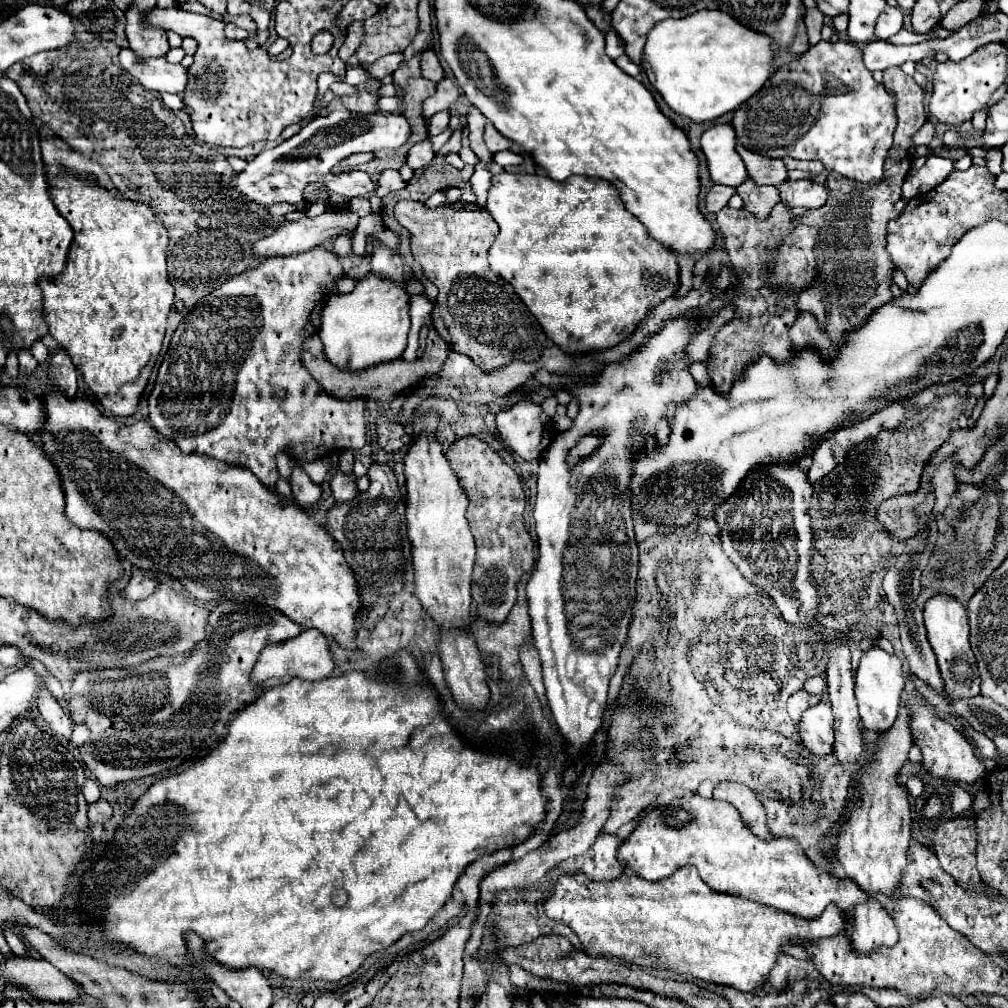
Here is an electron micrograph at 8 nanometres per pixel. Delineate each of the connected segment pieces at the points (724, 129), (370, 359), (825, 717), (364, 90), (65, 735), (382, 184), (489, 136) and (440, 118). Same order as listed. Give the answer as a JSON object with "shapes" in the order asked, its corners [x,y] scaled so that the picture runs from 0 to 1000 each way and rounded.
{"shapes":[[[[713,123],[697,131],[695,149],[701,157],[703,175],[709,183],[731,187],[741,179],[739,163],[729,149],[729,129],[723,123]]],[[[364,272],[354,278],[354,284],[346,292],[328,292],[318,310],[316,335],[320,339],[320,353],[334,365],[362,367],[380,359],[392,359],[398,355],[404,343],[406,331],[406,294],[396,282]]],[[[813,696],[811,700],[801,702],[793,716],[793,728],[795,728],[795,736],[807,750],[811,752],[822,750],[826,746],[824,700],[818,696]]],[[[367,72],[366,80],[364,82],[358,82],[356,87],[356,93],[352,95],[338,95],[338,103],[342,107],[346,107],[348,111],[373,111],[374,110],[374,99],[376,99],[376,93],[374,89],[378,86],[378,82],[375,78],[370,77]]],[[[39,685],[37,688],[37,698],[39,698],[39,708],[41,712],[49,718],[49,722],[55,726],[57,732],[61,734],[68,734],[70,732],[70,712],[68,708],[63,704],[63,700],[53,692],[53,688],[49,685]]],[[[382,169],[382,171],[378,173],[378,177],[376,177],[376,183],[374,183],[372,192],[374,192],[376,196],[380,196],[380,194],[384,194],[386,190],[392,190],[392,188],[398,188],[398,187],[402,187],[402,181],[398,179],[396,171],[394,171],[394,169]]],[[[487,121],[481,125],[481,141],[489,153],[495,149],[505,149],[505,143],[507,143],[507,139],[501,137]]],[[[441,109],[441,111],[438,111],[438,113],[432,113],[428,119],[426,119],[426,133],[430,135],[430,133],[438,133],[441,127],[443,127],[443,123],[445,123],[445,111]]]]}

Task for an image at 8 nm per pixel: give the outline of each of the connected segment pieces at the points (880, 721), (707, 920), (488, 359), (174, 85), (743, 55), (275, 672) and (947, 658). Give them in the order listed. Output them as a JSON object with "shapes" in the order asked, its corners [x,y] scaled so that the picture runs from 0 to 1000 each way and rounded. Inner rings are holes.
{"shapes":[[[[870,641],[860,645],[852,655],[852,663],[848,667],[848,692],[852,698],[852,710],[856,722],[866,724],[870,728],[880,726],[890,714],[890,704],[894,698],[896,685],[898,685],[898,667],[894,651],[880,649]]],[[[680,859],[664,871],[652,875],[618,867],[608,875],[580,873],[580,877],[574,877],[568,869],[559,867],[551,877],[551,887],[541,895],[541,905],[547,913],[563,917],[574,929],[584,948],[596,946],[636,958],[668,960],[672,964],[682,964],[709,976],[721,976],[737,984],[745,984],[763,974],[763,966],[769,960],[773,946],[777,946],[779,937],[826,931],[840,921],[840,913],[834,901],[828,897],[822,897],[813,911],[799,913],[783,905],[779,907],[777,903],[771,903],[767,899],[709,885],[699,875],[695,875],[695,869],[691,867],[691,863],[688,863],[688,859]]],[[[398,198],[392,204],[392,216],[408,232],[410,256],[418,262],[422,274],[436,286],[436,294],[432,298],[428,315],[430,315],[432,327],[447,343],[447,347],[469,355],[469,359],[479,369],[493,367],[497,363],[507,361],[509,357],[531,359],[537,355],[539,347],[545,341],[545,335],[541,333],[541,329],[537,327],[535,319],[525,310],[525,306],[519,302],[519,298],[511,292],[509,284],[501,280],[495,272],[491,272],[483,260],[483,250],[495,232],[495,224],[481,206],[473,202],[463,202],[463,200],[422,206],[418,200]]],[[[120,48],[118,62],[146,89],[170,93],[180,93],[184,89],[186,73],[180,63],[170,63],[164,58],[142,58],[130,48]]],[[[695,10],[682,18],[652,22],[652,26],[648,26],[642,36],[636,65],[642,71],[644,81],[654,89],[666,109],[686,117],[688,121],[699,121],[709,119],[719,111],[731,109],[739,99],[751,93],[767,73],[767,58],[769,52],[765,36],[743,30],[739,24],[715,10]]],[[[301,625],[295,633],[263,641],[263,645],[259,647],[259,651],[251,663],[249,675],[261,677],[267,673],[283,673],[283,671],[299,673],[299,675],[320,675],[320,673],[330,671],[330,665],[332,665],[332,657],[330,657],[322,631],[313,631],[313,627]]],[[[926,589],[918,603],[916,603],[916,611],[918,611],[918,623],[920,623],[920,633],[922,639],[930,651],[932,657],[932,665],[934,671],[938,675],[939,687],[945,694],[949,692],[963,692],[971,688],[973,683],[973,671],[969,667],[969,657],[967,657],[967,649],[961,641],[961,617],[959,617],[959,605],[953,601],[953,597],[943,591],[943,589]]]]}

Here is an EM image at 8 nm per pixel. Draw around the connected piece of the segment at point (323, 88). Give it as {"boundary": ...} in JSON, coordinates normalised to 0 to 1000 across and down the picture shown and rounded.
{"boundary":[[[327,71],[318,72],[315,76],[315,94],[313,96],[314,109],[317,110],[319,108],[316,101],[318,100],[320,93],[326,88],[326,85],[335,79],[335,76]]]}

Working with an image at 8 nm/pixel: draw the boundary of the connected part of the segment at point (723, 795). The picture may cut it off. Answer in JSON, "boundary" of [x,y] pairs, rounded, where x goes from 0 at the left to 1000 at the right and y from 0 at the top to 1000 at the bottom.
{"boundary":[[[719,774],[715,776],[709,784],[707,784],[707,792],[711,794],[719,794],[723,798],[727,798],[739,819],[755,833],[763,831],[763,819],[761,819],[761,810],[759,810],[759,802],[755,798],[755,794],[751,792],[751,788],[741,782],[739,778],[735,776],[725,776],[725,774]]]}

